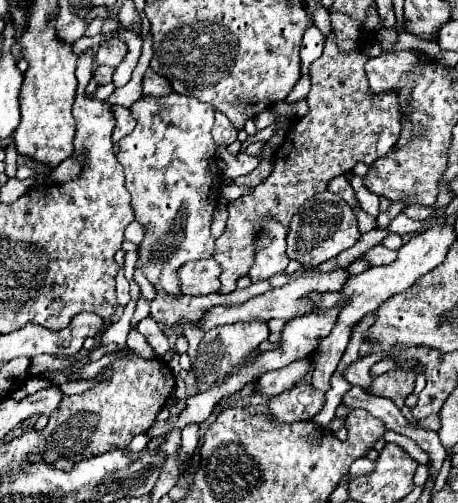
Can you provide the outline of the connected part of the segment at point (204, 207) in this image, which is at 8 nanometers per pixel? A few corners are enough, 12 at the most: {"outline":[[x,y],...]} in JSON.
{"outline":[[143,95],[119,143],[135,269],[181,295],[209,259],[213,107]]}

